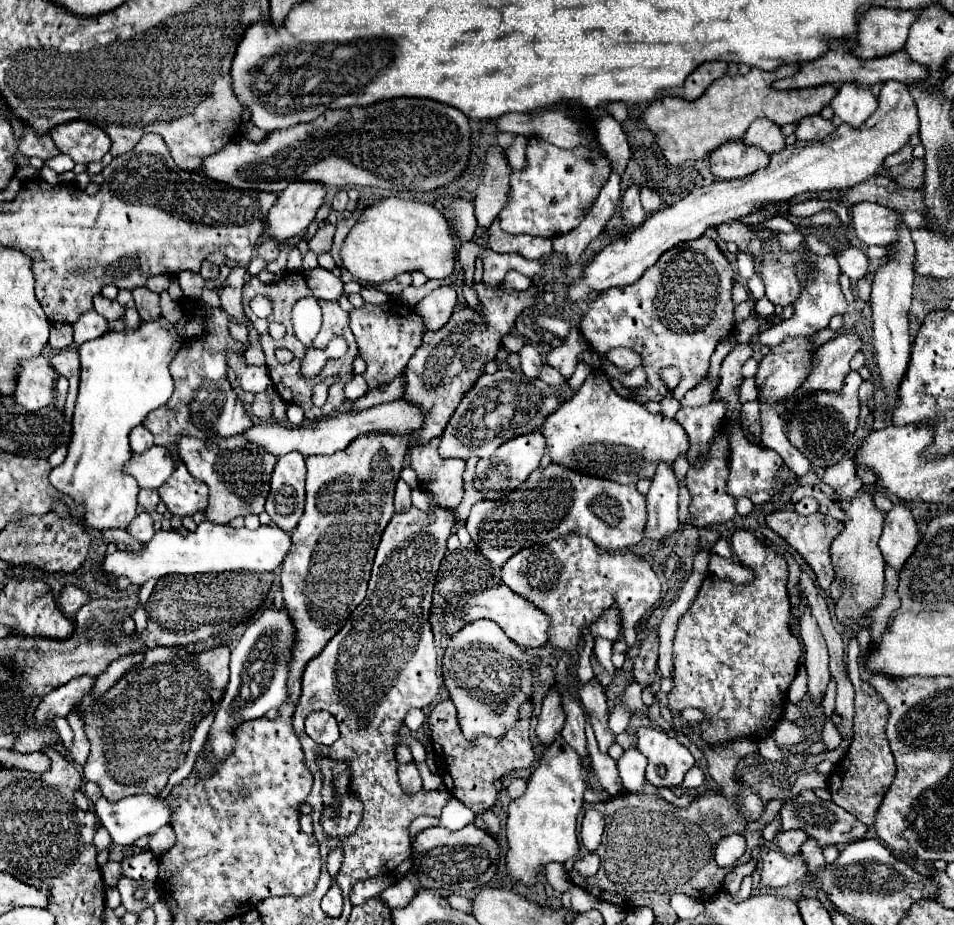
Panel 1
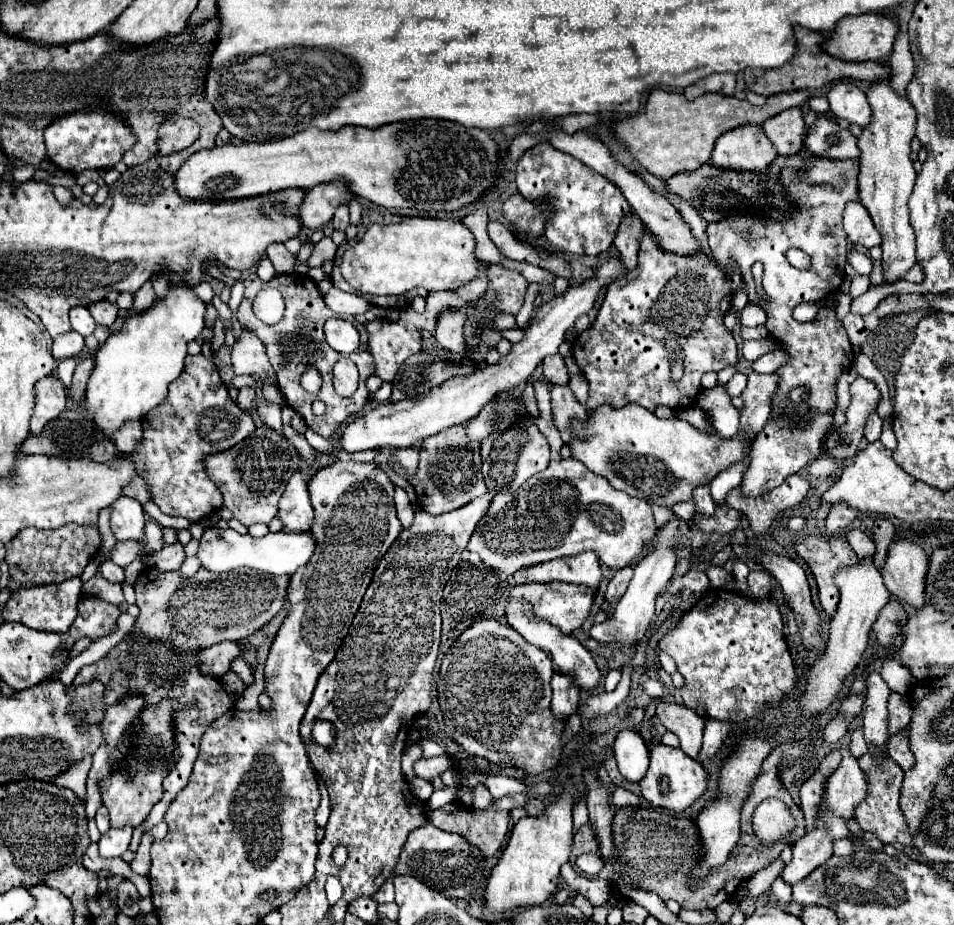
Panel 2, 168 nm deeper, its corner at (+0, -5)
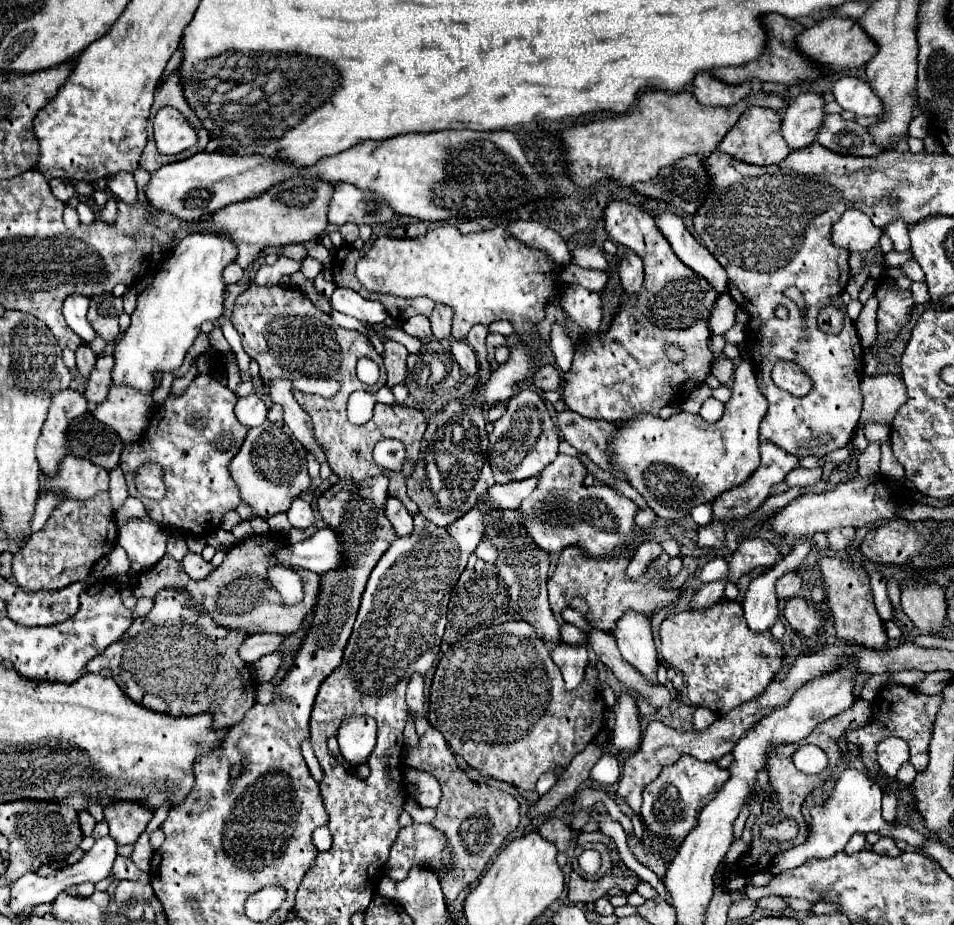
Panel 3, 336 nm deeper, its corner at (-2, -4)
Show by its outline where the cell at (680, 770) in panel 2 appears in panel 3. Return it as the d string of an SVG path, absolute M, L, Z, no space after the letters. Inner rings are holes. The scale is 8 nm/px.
M684 754L674 764L664 766L656 780L652 780L642 792L642 820L654 832L670 838L668 846L680 844L684 836L696 826L698 812L714 798L716 790L728 780L728 770L718 768L714 762L700 762L694 756Z

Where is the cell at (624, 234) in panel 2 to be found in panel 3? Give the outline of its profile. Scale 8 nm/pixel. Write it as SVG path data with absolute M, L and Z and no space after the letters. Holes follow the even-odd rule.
M624 248L622 260L620 260L620 286L624 292L638 292L642 288L644 280L644 268L640 256L636 256L630 248Z

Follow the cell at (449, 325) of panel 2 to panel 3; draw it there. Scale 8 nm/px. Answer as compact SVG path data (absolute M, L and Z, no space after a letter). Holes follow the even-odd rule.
M452 340L452 356L454 360L460 364L460 368L468 374L476 374L478 372L478 360L476 360L476 352L472 350L470 344L460 342L460 340Z

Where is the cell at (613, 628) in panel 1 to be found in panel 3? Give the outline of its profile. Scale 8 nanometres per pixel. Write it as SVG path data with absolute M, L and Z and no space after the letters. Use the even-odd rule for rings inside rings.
M654 540L642 542L642 544L636 548L636 552L634 552L634 556L632 556L632 560L630 560L628 568L626 568L628 576L632 576L632 578L642 576L644 570L646 570L646 566L648 566L652 560L656 560L661 554L662 547L658 542L654 542Z

